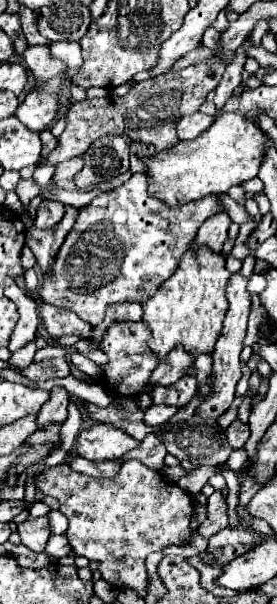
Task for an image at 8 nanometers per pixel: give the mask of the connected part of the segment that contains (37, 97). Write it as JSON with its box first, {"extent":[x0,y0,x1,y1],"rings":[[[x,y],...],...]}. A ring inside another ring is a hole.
{"extent":[16,46,66,132],"rings":[[[28,46],[26,54],[22,54],[28,70],[36,76],[36,88],[26,96],[26,100],[18,106],[16,110],[16,118],[30,130],[34,132],[42,132],[46,130],[52,120],[58,116],[58,102],[60,102],[60,88],[66,80],[66,74],[64,74],[64,64],[56,58],[50,56],[50,48],[48,46]]]}

